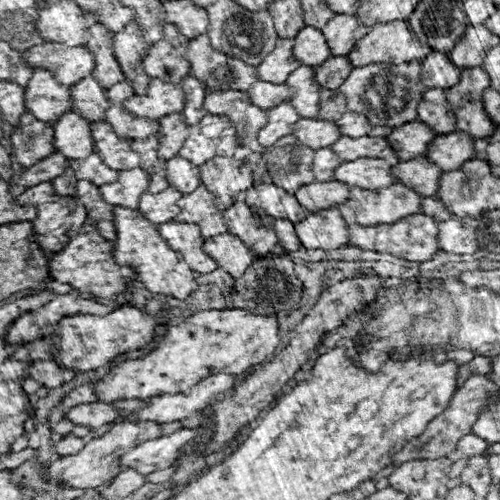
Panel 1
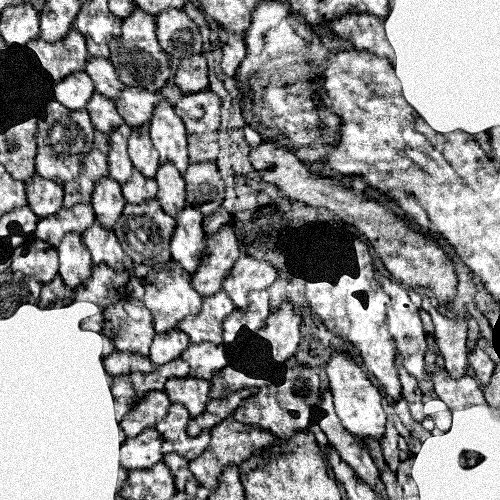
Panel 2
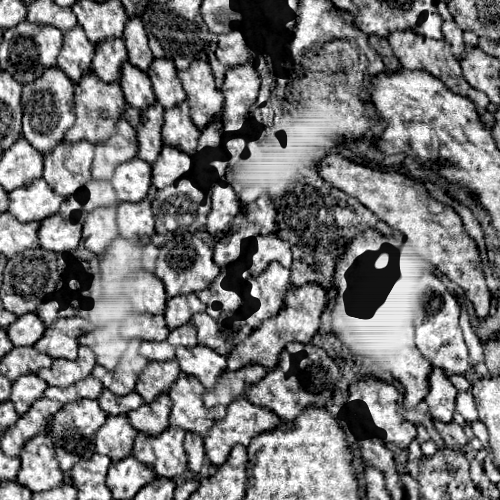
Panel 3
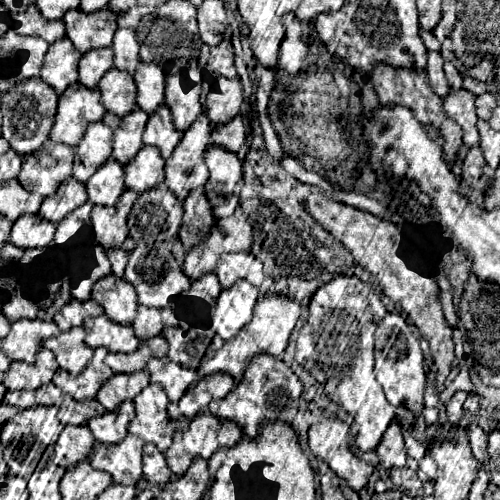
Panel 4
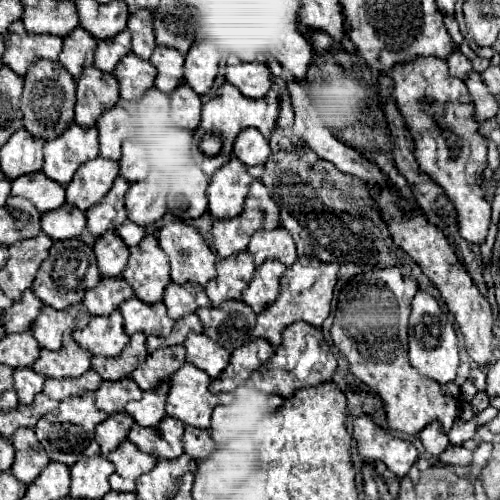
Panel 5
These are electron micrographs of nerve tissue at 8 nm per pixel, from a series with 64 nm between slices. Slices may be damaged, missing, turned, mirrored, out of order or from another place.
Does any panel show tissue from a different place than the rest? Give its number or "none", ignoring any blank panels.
none

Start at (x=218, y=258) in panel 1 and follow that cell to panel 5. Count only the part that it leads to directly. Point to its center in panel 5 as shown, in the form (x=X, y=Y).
(x=271, y=244)

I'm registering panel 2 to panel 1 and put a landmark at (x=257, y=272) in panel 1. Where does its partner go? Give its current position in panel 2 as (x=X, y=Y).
(x=258, y=251)

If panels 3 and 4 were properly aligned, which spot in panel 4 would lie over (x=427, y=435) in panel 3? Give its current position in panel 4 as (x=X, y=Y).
(x=380, y=472)

